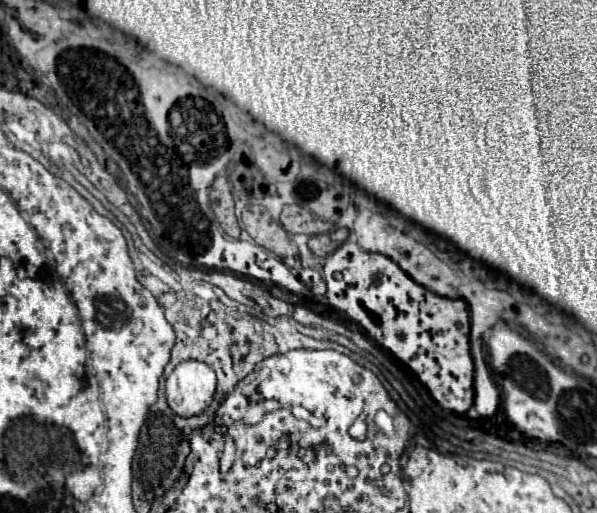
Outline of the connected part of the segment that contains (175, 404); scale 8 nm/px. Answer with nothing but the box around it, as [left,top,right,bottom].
[166,361,216,417]

